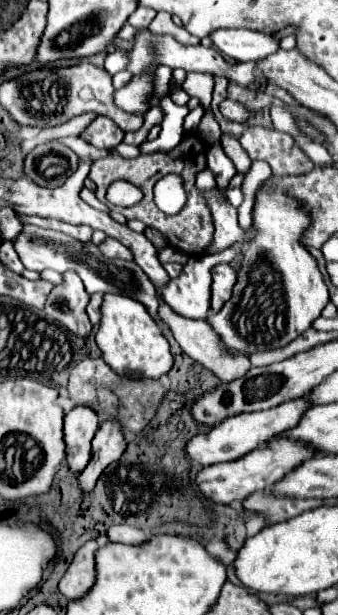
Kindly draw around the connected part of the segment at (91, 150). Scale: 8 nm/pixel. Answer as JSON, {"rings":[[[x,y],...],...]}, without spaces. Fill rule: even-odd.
{"rings":[[[68,136],[62,139],[55,139],[53,141],[60,142],[69,148],[71,148],[80,158],[89,159],[91,163],[100,158],[105,158],[108,155],[108,150],[98,149],[92,145],[86,143],[80,137]]]}

